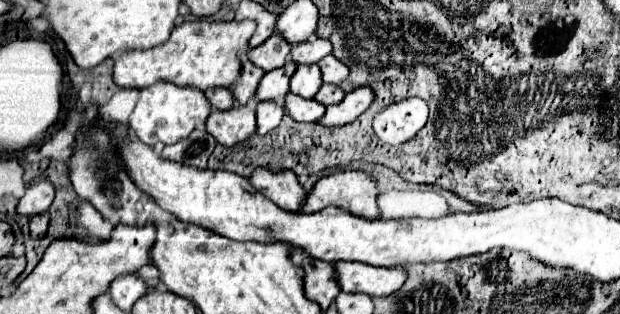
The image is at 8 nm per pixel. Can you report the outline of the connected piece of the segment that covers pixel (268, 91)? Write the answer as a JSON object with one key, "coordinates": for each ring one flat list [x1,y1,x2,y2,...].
{"coordinates":[[288,62,282,68,276,68,272,72,264,74,264,80,260,82,260,88,256,90,258,100,278,100,288,94,290,88,290,78,296,70,296,62]]}

